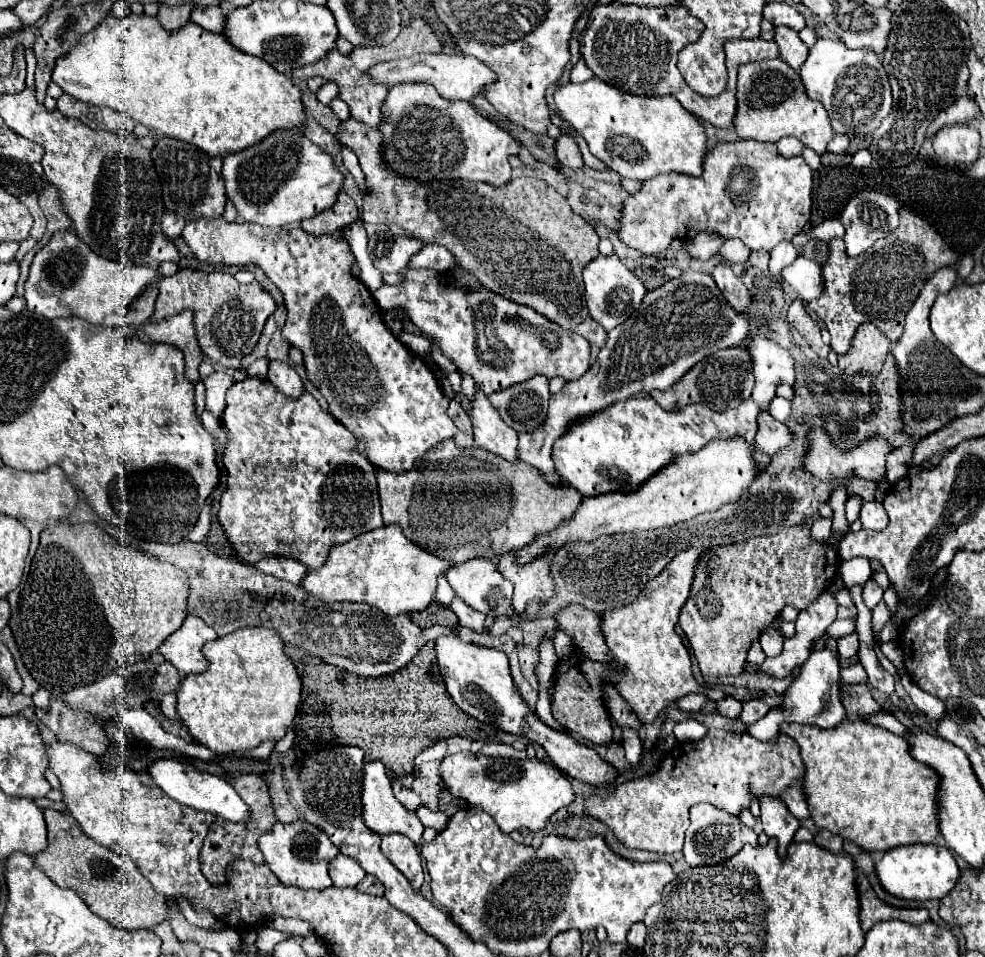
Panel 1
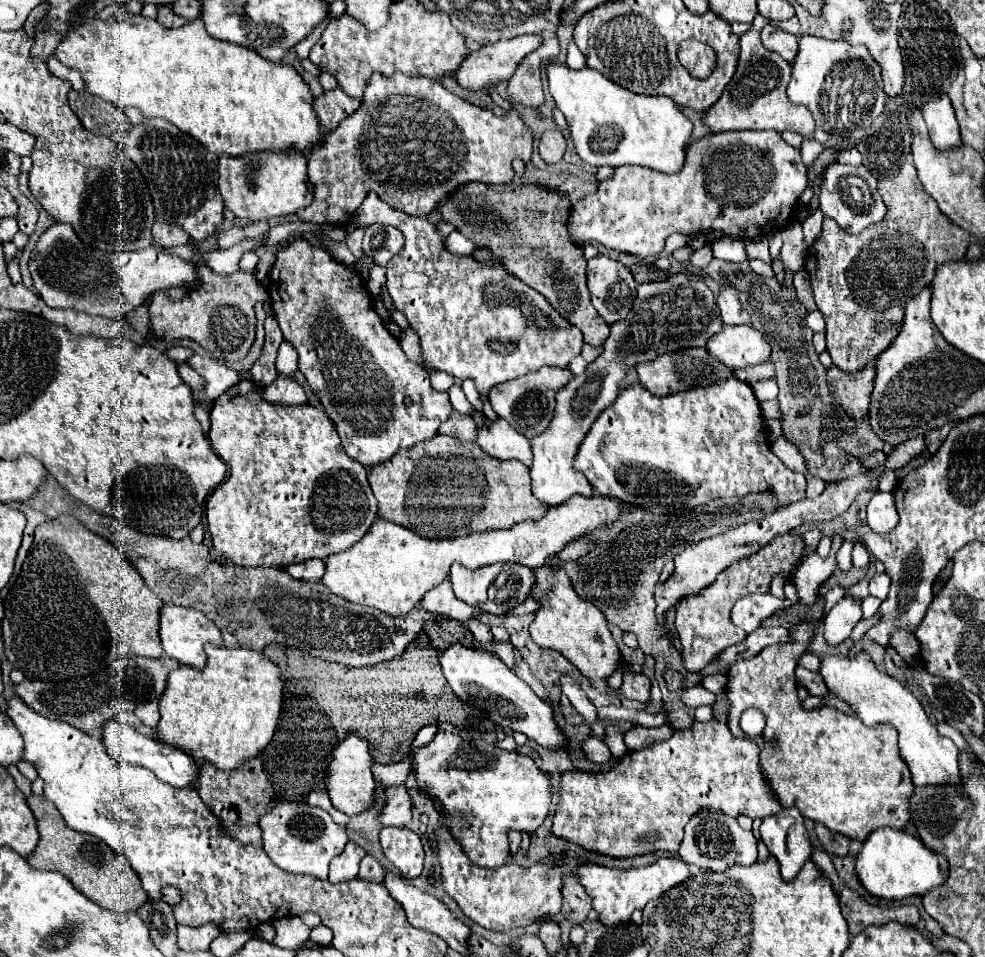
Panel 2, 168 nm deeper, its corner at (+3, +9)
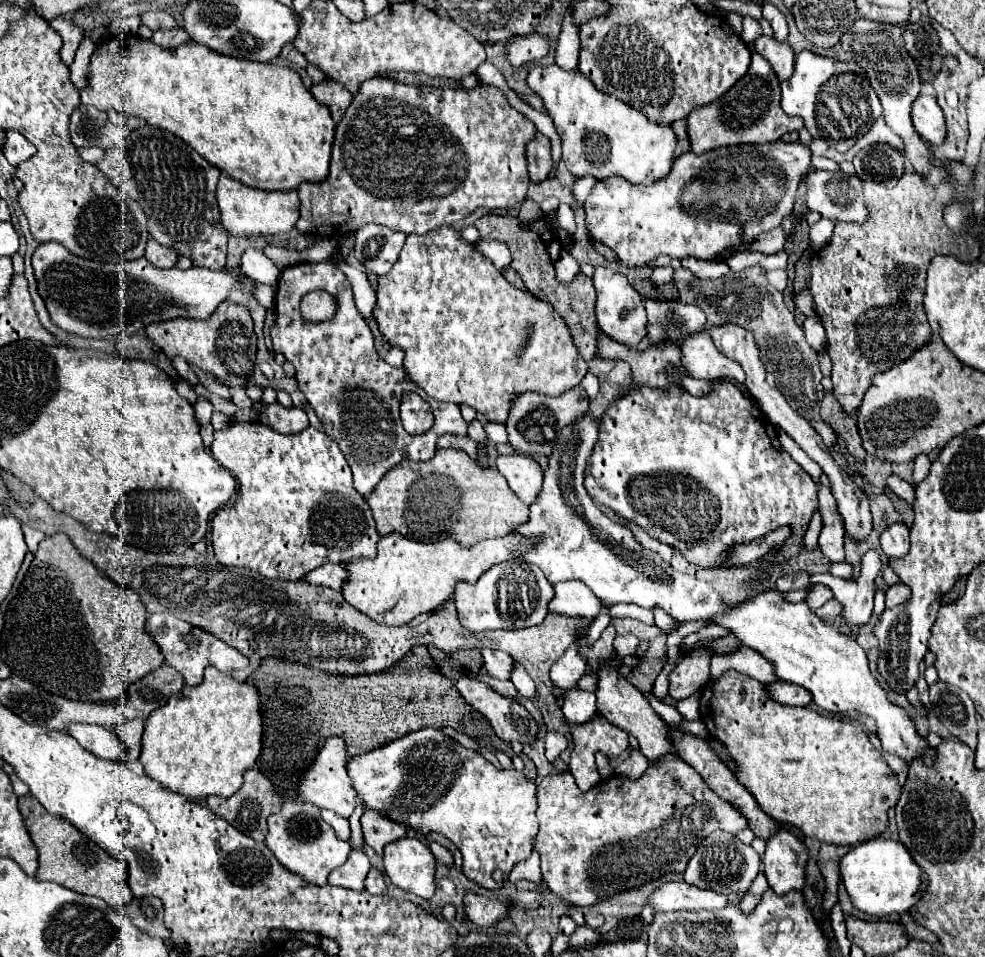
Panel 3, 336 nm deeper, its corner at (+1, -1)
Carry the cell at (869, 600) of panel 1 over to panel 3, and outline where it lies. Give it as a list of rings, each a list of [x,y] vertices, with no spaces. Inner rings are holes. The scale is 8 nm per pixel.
[[[898,582],[894,586],[886,586],[886,608],[894,608],[894,606],[906,602],[908,598],[910,598],[910,590],[902,582]]]

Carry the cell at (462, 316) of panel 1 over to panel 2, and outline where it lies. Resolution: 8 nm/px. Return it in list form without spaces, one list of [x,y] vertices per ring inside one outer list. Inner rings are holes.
[[[370,194],[364,200],[364,204],[356,210],[354,220],[358,226],[370,226],[376,222],[392,224],[406,238],[404,248],[386,266],[386,288],[390,292],[394,306],[408,318],[410,328],[420,336],[422,368],[446,372],[458,380],[470,378],[474,380],[478,392],[484,398],[488,398],[488,392],[506,380],[514,380],[518,376],[536,372],[542,366],[566,368],[570,360],[582,352],[582,344],[584,344],[582,332],[570,322],[566,322],[540,292],[526,286],[522,280],[512,276],[500,264],[492,264],[492,262],[486,264],[474,260],[474,256],[458,256],[448,252],[446,238],[426,218],[406,216],[398,210],[386,208],[386,204],[378,200],[378,196]],[[536,308],[542,310],[544,316],[548,316],[550,328],[536,328],[534,324]]]

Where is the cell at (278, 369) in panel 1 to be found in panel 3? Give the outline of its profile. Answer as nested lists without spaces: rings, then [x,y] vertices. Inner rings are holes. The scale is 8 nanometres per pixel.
[[[256,402],[252,406],[260,418],[260,422],[264,422],[266,426],[274,428],[280,434],[298,434],[308,426],[308,416],[302,408],[286,408],[278,402],[274,404],[262,404]]]

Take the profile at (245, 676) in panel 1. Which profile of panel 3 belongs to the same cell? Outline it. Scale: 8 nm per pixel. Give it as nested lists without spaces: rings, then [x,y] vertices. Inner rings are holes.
[[[214,668],[204,672],[200,686],[184,686],[180,698],[170,698],[162,708],[158,708],[144,724],[140,762],[150,778],[158,780],[164,788],[184,794],[192,800],[204,800],[210,794],[230,798],[244,784],[244,772],[250,770],[262,750],[262,714],[260,714],[260,694],[254,684],[238,682],[230,676],[220,674]]]

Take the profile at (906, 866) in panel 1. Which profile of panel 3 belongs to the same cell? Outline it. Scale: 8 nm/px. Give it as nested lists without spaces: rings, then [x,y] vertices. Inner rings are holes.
[[[874,838],[852,848],[840,862],[840,876],[852,904],[870,916],[888,916],[908,912],[922,898],[922,870],[910,858],[900,840]]]

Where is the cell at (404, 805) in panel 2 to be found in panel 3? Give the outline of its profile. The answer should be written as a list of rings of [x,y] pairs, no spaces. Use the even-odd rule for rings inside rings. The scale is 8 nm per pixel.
[[[368,810],[362,816],[362,832],[364,832],[364,840],[378,854],[382,854],[384,844],[400,840],[406,836],[406,826],[400,822],[392,822],[390,818],[382,816],[380,810]]]

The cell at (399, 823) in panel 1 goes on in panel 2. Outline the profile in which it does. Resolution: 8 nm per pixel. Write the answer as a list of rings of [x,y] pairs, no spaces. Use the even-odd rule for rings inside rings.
[[[348,734],[344,740],[340,740],[332,754],[330,762],[326,766],[326,792],[330,796],[330,802],[336,810],[344,812],[346,816],[356,816],[362,810],[370,806],[372,794],[374,794],[374,778],[372,778],[372,756],[368,752],[368,742],[356,734]]]

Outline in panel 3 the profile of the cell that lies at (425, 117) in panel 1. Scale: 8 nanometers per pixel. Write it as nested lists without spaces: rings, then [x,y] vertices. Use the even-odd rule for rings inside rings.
[[[370,78],[360,86],[360,92],[354,96],[352,104],[348,106],[342,122],[336,128],[336,138],[332,146],[332,158],[330,158],[330,172],[326,180],[322,182],[302,182],[298,186],[300,190],[300,220],[296,222],[296,230],[300,234],[312,234],[322,238],[334,238],[344,236],[346,232],[352,232],[356,226],[364,224],[382,224],[392,230],[400,230],[404,234],[426,234],[440,226],[452,226],[454,222],[466,218],[476,208],[512,208],[514,204],[522,202],[528,190],[528,170],[526,170],[526,144],[536,136],[536,126],[524,118],[520,112],[516,112],[512,106],[508,106],[504,94],[496,86],[484,86],[480,84],[474,90],[432,90],[430,86],[410,86],[402,84],[390,78]]]

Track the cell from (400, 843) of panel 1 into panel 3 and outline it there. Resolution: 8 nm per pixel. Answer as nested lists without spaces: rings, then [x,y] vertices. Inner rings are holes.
[[[400,838],[384,848],[384,868],[394,886],[420,898],[434,894],[434,856],[418,838]]]

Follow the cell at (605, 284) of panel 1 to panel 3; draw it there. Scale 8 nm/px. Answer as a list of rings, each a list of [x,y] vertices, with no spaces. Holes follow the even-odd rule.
[[[596,266],[594,270],[594,288],[596,288],[596,318],[598,326],[604,334],[610,334],[612,340],[624,342],[626,346],[636,346],[644,336],[644,326],[646,326],[646,312],[642,304],[642,296],[630,286],[628,278],[612,272],[610,268]]]

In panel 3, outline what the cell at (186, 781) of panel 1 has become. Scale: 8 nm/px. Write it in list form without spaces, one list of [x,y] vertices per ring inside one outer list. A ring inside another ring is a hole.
[[[70,724],[68,734],[102,760],[122,762],[124,758],[124,744],[114,730],[98,724]]]

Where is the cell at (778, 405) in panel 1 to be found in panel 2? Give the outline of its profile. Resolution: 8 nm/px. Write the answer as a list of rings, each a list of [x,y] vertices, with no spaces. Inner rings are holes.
[[[766,378],[766,380],[760,380],[752,386],[756,398],[760,402],[766,402],[766,400],[774,400],[778,396],[778,386],[776,386],[776,380],[774,378]]]

